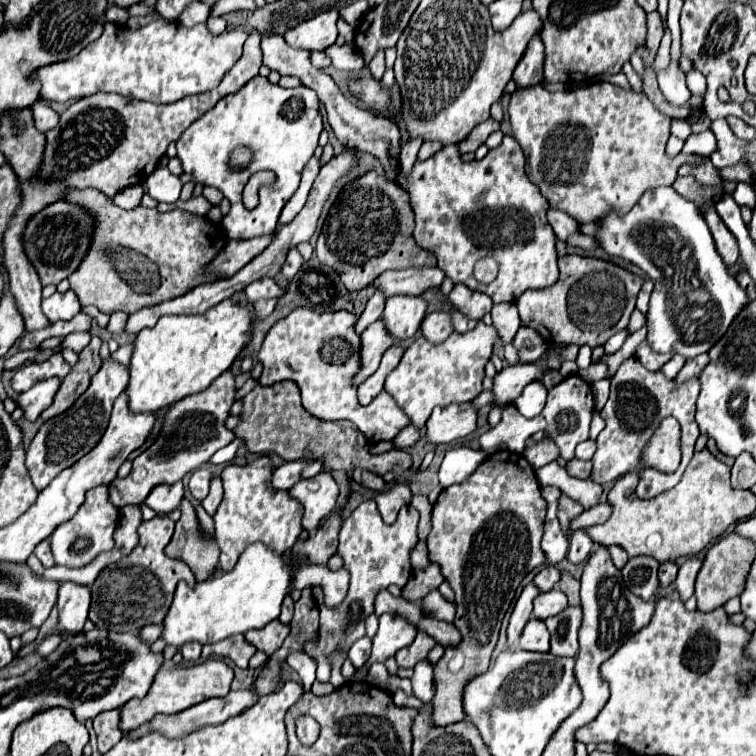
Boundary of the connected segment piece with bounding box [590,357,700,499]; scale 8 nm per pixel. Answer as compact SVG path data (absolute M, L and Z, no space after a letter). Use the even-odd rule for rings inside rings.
M636 357L626 359L618 367L616 375L612 377L610 399L604 405L604 409L600 411L602 419L606 421L606 427L600 431L600 435L596 439L598 449L592 457L590 481L610 483L610 481L616 481L620 475L628 473L630 469L638 469L640 483L638 483L636 493L640 499L652 499L652 497L660 495L662 491L672 489L680 481L680 477L694 453L694 443L700 433L698 425L694 421L694 401L698 399L698 393L700 393L698 379L690 379L686 385L682 385L682 389L676 389L674 381L666 379L658 371L648 371L646 367L642 367L642 363ZM666 417L678 419L678 423L682 427L682 463L674 473L662 473L654 467L642 465L644 447L648 445L654 431L658 429L660 421Z

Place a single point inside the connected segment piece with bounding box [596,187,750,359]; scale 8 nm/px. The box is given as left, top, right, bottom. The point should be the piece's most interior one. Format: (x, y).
(694, 300)

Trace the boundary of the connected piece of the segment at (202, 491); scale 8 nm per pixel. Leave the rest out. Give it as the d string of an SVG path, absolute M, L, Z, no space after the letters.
M200 467L200 469L196 469L196 471L190 475L190 481L188 481L188 489L192 491L194 499L202 501L202 499L208 495L210 479L212 479L212 473L210 473L206 467Z

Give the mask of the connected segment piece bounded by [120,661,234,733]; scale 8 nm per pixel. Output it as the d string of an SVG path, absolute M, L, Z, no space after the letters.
M206 661L206 663L194 665L194 667L178 667L178 669L170 669L170 671L160 669L156 673L156 677L150 685L150 693L146 693L146 697L128 701L122 707L120 729L124 733L128 733L128 731L138 729L144 723L148 723L156 713L178 713L178 711L184 711L210 697L222 697L230 691L232 679L234 679L234 671L224 661Z

